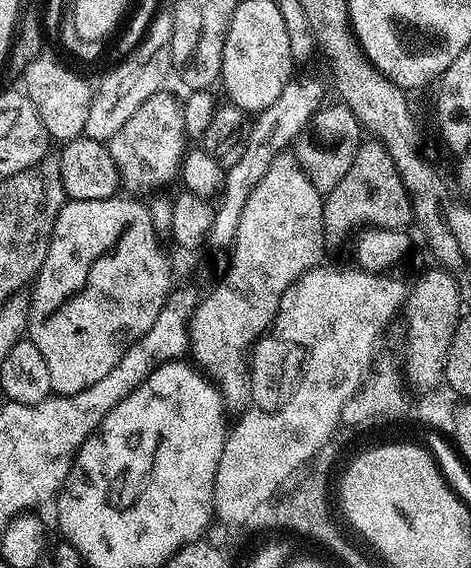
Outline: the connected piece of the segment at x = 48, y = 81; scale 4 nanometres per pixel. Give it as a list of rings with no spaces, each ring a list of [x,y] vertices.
[[[41,53],[24,69],[20,76],[24,93],[32,101],[44,129],[51,140],[65,141],[77,139],[84,132],[84,121],[88,121],[90,108],[91,84],[86,84],[70,67],[65,67],[58,59],[49,59]]]

